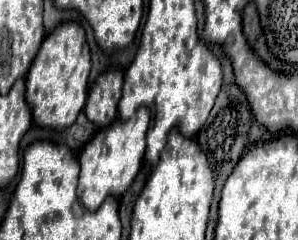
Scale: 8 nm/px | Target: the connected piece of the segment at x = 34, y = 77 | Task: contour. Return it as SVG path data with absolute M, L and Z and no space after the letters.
M77 22L57 26L45 40L27 74L27 104L33 112L33 122L41 128L67 130L79 116L87 100L87 78L91 70L91 54L85 42L85 32Z

